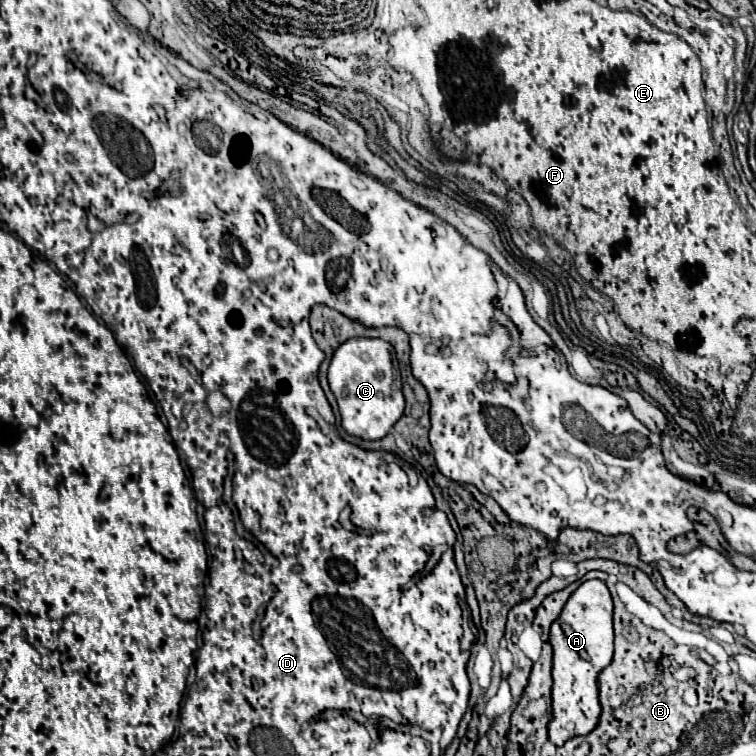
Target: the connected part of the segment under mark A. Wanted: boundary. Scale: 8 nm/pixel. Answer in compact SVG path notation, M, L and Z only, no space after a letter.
M585 580L569 596L557 620L549 630L553 646L553 718L549 720L549 740L561 746L565 740L589 734L601 714L597 700L597 674L613 658L613 602L601 580Z

